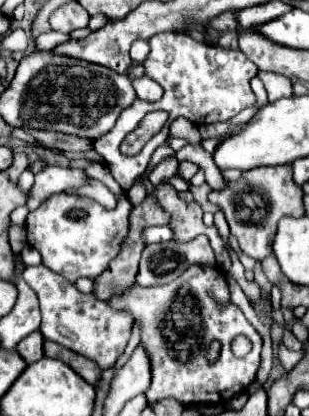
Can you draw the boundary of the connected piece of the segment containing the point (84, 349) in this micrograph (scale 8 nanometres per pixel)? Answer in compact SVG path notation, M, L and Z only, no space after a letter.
M45 265L25 267L23 279L37 293L41 305L41 333L49 341L55 341L95 361L101 371L111 369L129 343L131 327L133 327L131 315L125 311L119 313L117 309L111 309L107 301L99 301L93 293L89 295L79 293L75 285L65 281L61 275L51 273L51 269L47 269Z

